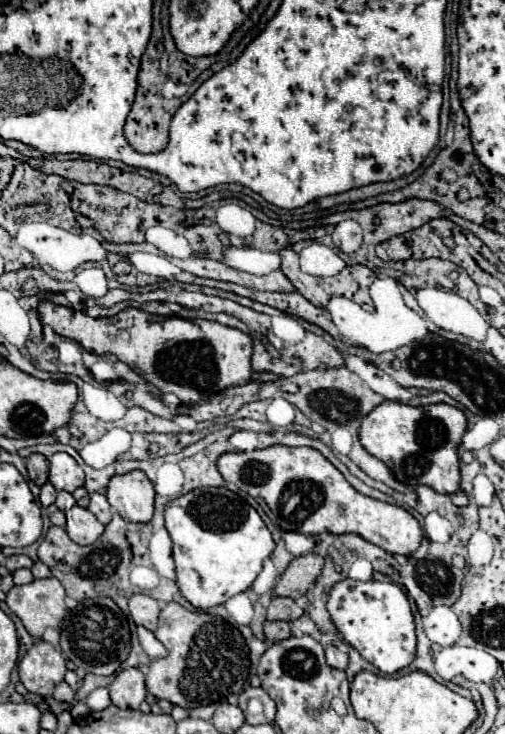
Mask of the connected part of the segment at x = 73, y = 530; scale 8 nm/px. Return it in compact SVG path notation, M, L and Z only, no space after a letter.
M73 506L65 514L67 514L65 530L67 530L67 534L73 542L77 542L81 546L87 546L87 544L93 544L103 534L105 526L87 508Z

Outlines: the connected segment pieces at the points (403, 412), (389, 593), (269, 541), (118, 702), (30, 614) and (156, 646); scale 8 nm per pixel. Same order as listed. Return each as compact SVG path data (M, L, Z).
M385 400L375 406L361 422L359 440L363 448L389 466L393 476L409 486L429 486L439 494L459 490L459 456L457 448L467 430L465 414L449 404L409 406Z
M341 580L333 586L327 610L345 640L383 674L395 674L415 658L415 622L405 592L391 582Z
M197 488L165 506L165 528L173 540L177 586L187 602L207 610L249 590L275 542L257 510L227 488Z
M139 668L121 670L107 688L111 694L111 702L117 708L139 708L139 704L147 696L145 678Z
M57 578L33 580L25 586L13 586L7 592L9 610L21 618L31 636L41 636L47 628L59 628L67 606L65 588Z
M139 626L139 628L137 628L137 634L139 634L139 642L141 642L143 650L145 650L151 658L161 658L161 656L167 654L165 646L155 638L153 632L149 632L149 630L145 630L143 626Z

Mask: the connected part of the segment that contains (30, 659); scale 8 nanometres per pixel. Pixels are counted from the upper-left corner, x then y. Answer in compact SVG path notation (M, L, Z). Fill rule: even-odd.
M43 640L33 644L19 662L19 678L23 686L41 696L49 696L53 688L63 682L65 672L67 666L63 654L53 644Z

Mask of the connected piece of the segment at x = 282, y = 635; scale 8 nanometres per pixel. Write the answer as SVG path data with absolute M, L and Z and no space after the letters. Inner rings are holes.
M265 622L265 638L271 642L279 642L289 638L289 622Z

